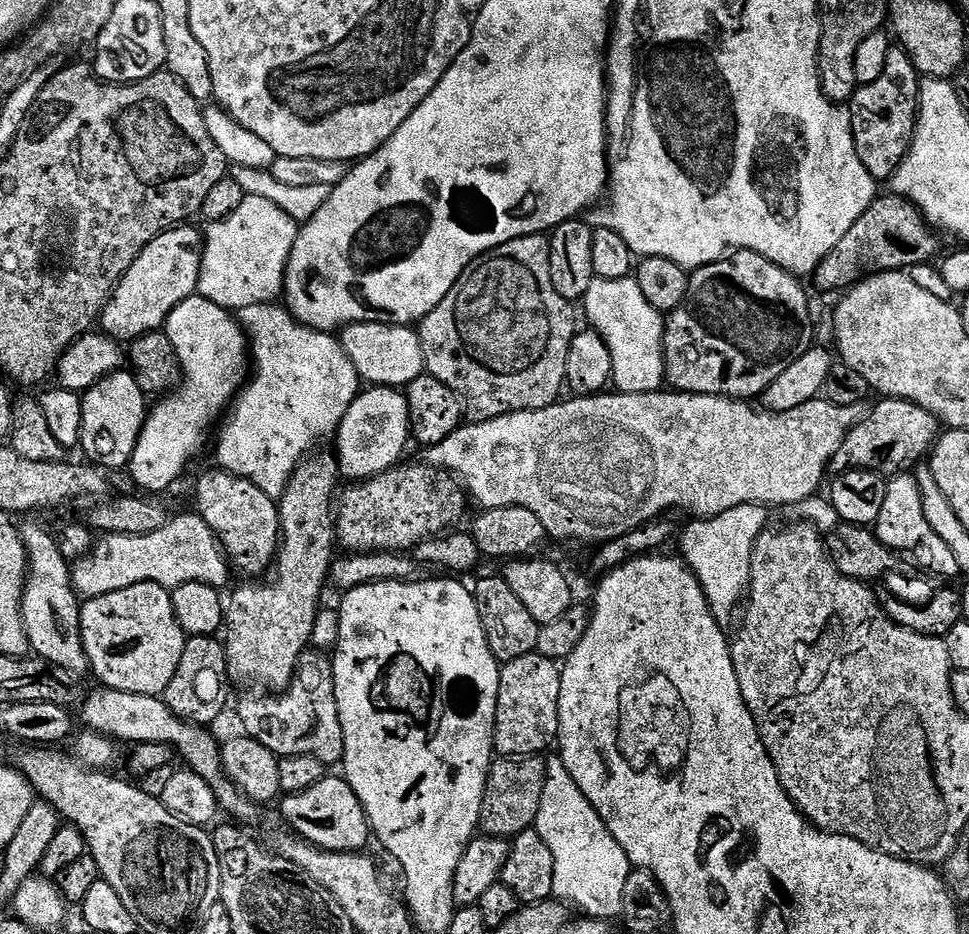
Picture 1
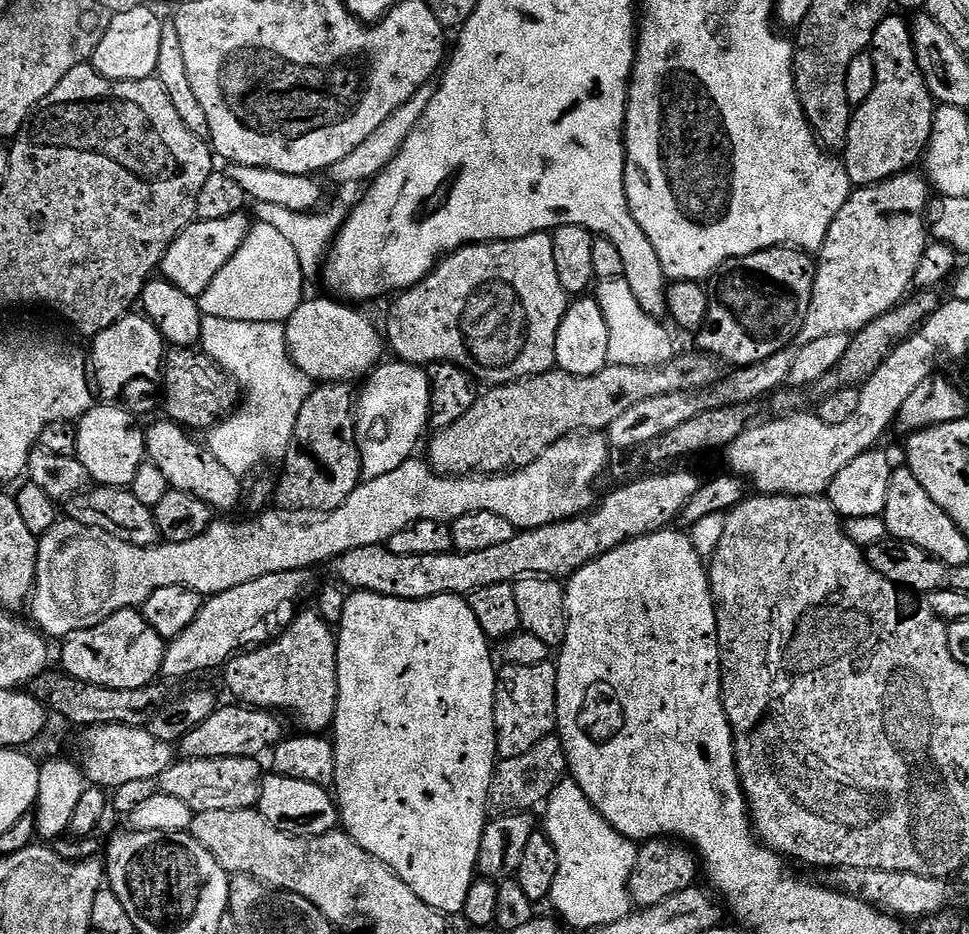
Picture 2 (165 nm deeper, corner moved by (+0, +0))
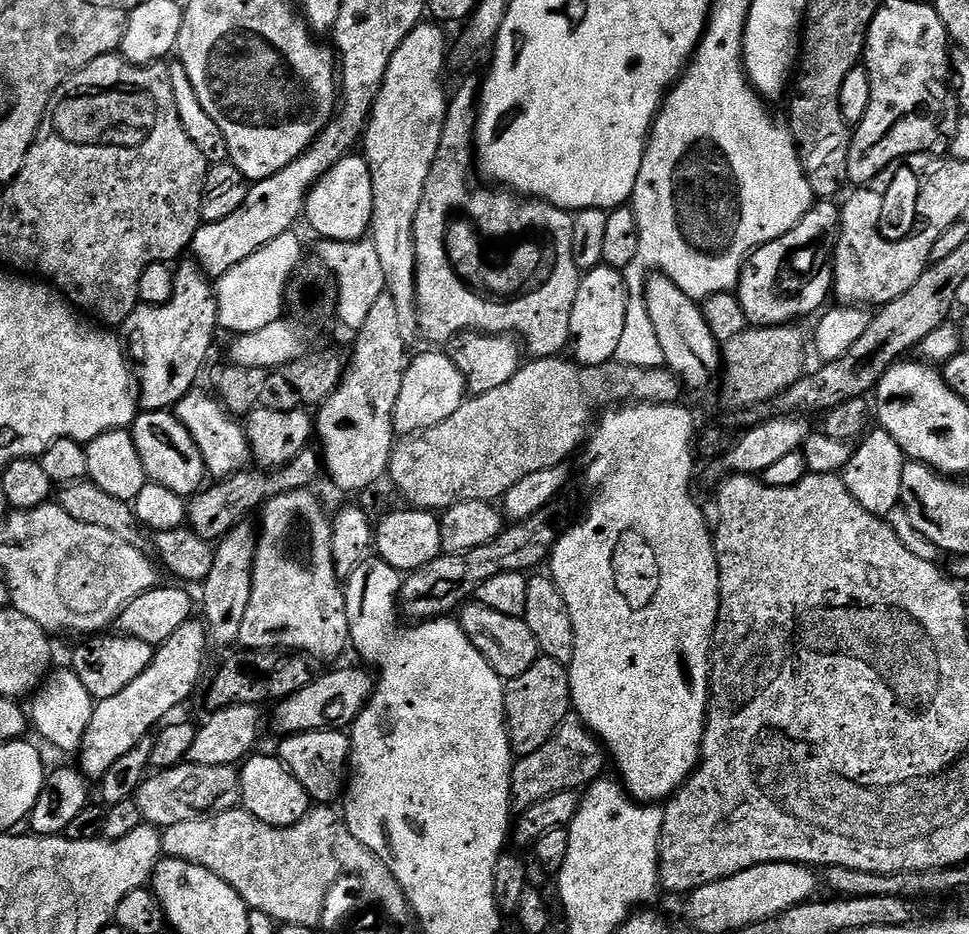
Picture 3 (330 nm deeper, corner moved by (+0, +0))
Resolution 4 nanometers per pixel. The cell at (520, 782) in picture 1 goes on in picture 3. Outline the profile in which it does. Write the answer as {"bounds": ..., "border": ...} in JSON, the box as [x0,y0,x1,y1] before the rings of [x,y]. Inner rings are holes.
{"bounds":[512,714,606,810],"border":[[[575,714],[568,715],[558,730],[534,754],[519,757],[512,766],[512,802],[523,810],[559,792],[575,792],[605,775],[606,749],[588,725]]]}

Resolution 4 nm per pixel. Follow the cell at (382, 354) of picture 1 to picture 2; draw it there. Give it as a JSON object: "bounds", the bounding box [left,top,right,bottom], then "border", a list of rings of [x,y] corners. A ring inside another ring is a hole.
{"bounds":[286,298,386,382],"border":[[[305,298],[286,322],[286,346],[290,351],[291,361],[296,361],[301,370],[306,375],[313,376],[316,382],[352,382],[355,376],[367,377],[385,359],[386,340],[381,329],[379,332],[362,313],[347,308],[352,306],[336,300]]]}

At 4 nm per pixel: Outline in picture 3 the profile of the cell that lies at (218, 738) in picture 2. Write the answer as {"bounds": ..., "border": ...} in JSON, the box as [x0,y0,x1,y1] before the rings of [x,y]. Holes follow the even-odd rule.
{"bounds":[272,667,374,737],"border":[[[367,667],[340,668],[337,672],[317,675],[310,686],[302,686],[298,694],[290,694],[275,705],[272,724],[281,737],[314,730],[348,730],[368,705],[374,687],[374,676]]]}

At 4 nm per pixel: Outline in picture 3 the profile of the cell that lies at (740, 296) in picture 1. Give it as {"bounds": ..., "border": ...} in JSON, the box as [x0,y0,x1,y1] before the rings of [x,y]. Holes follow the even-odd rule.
{"bounds":[734,203,841,328],"border":[[[813,203],[804,219],[795,224],[786,235],[769,244],[763,244],[745,260],[740,269],[740,282],[734,291],[742,304],[742,310],[746,310],[746,318],[751,327],[783,328],[793,322],[800,322],[803,316],[808,316],[811,312],[819,313],[829,303],[827,300],[833,295],[833,260],[839,240],[841,211],[836,204],[832,204],[835,203]]]}

